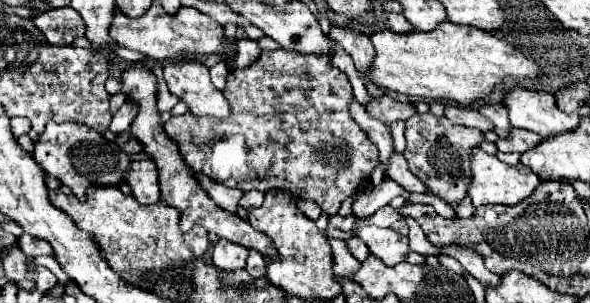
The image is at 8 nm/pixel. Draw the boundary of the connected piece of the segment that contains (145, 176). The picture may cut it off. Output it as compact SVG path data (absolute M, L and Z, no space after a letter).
M144 158L132 162L126 184L132 188L132 194L140 204L160 202L160 180L158 180L158 170L154 160Z

